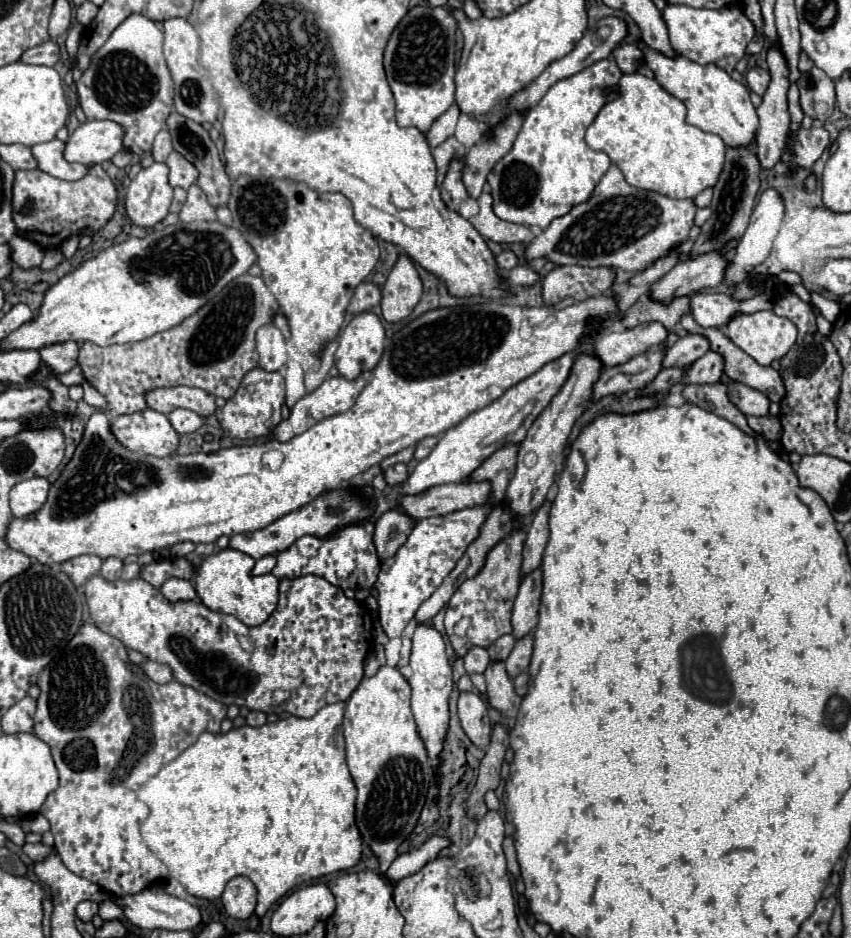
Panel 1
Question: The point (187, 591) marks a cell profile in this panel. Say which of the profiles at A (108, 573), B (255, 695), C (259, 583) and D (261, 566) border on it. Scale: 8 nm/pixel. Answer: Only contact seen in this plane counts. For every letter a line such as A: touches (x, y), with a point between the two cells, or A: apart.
A: apart
B: touches (177, 600)
C: touches (195, 590)
D: apart

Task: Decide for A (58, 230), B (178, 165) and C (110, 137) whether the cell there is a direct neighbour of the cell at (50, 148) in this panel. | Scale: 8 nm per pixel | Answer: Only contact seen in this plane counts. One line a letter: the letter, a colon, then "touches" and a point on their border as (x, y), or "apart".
A: touches (61, 178)
B: apart
C: touches (70, 161)

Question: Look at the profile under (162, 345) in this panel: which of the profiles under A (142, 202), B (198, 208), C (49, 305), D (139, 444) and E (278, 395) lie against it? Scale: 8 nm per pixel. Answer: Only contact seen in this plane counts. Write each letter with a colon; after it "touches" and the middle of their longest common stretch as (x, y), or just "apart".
A: apart
B: apart
C: touches (167, 328)
D: touches (130, 414)
E: touches (240, 381)

